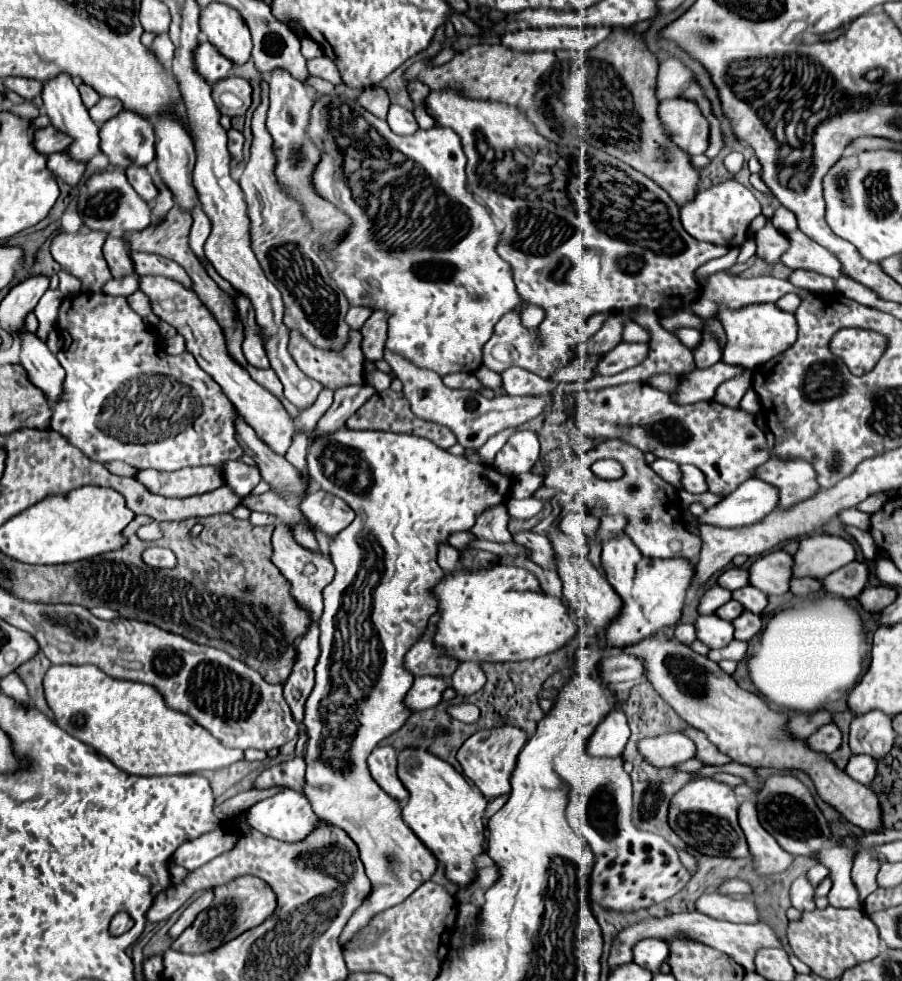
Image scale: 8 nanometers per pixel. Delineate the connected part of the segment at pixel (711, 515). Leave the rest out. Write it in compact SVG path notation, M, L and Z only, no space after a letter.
M748 479L744 481L734 493L730 493L722 503L716 507L706 509L704 515L698 517L700 525L716 525L716 527L744 527L744 525L756 525L760 523L772 509L778 505L778 491L772 485L766 485L764 481L758 479Z

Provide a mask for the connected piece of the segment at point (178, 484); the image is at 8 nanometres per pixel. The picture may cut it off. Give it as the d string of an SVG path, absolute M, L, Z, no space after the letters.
M184 467L172 473L146 469L138 473L138 481L142 481L152 493L164 497L190 497L214 491L224 485L222 467Z

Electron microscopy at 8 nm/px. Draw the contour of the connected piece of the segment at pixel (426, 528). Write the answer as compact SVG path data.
M348 427L312 437L306 463L312 481L324 491L344 499L356 511L354 523L330 539L330 557L336 567L336 577L332 585L324 589L324 613L318 625L320 659L316 665L316 685L306 701L304 725L310 739L304 755L306 773L302 785L302 793L312 803L314 813L330 825L344 829L358 845L360 859L372 883L370 895L348 919L338 939L344 947L376 913L404 901L418 885L426 883L438 867L436 857L404 823L400 803L372 781L366 757L412 715L404 705L404 697L414 677L404 669L404 655L422 637L430 615L438 609L436 595L432 593L444 577L444 571L436 563L438 545L446 543L456 531L468 531L478 513L486 507L506 501L510 495L510 477L480 463L472 463L466 457L456 457L416 435L382 435L380 431L354 431Z

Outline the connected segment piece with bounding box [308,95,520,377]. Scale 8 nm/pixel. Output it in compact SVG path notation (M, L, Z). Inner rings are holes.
M318 95L314 99L314 107L312 107L310 115L312 115L312 119L308 125L308 135L324 151L322 161L320 161L318 169L314 171L314 187L324 199L334 203L340 211L348 213L352 217L352 223L354 223L348 237L336 247L332 257L328 257L336 265L332 279L342 289L342 293L348 297L352 307L364 305L364 307L370 307L374 311L384 309L390 315L388 317L388 341L386 341L386 347L390 351L408 357L418 367L426 367L434 373L438 373L440 377L444 377L448 373L458 373L458 371L474 373L482 365L482 347L490 339L496 321L504 313L514 309L520 303L520 297L518 297L514 281L512 281L512 267L506 261L502 261L500 255L496 253L496 241L500 239L500 233L496 231L496 225L490 219L490 213L486 211L486 207L480 205L466 189L466 173L464 173L466 155L462 151L460 137L452 129L438 127L438 125L432 127L430 131L418 129L414 135L400 137L400 135L392 133L392 129L388 127L388 123L384 119L374 117L364 107L360 107L356 101L350 101L350 99L344 99L338 95Z

